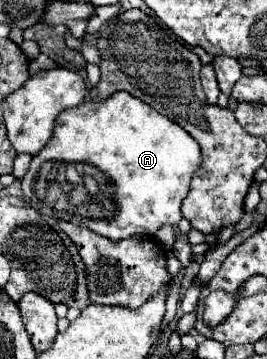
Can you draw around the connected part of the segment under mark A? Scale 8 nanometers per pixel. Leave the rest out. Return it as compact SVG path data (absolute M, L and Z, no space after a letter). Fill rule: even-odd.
M119 91L107 101L89 101L63 111L57 117L53 139L41 153L33 157L27 175L21 179L21 189L33 209L55 219L73 221L99 235L119 241L131 235L153 235L163 225L177 225L181 221L181 201L187 197L189 181L193 179L193 173L197 173L199 165L201 149L185 129L133 95ZM75 163L79 169L93 167L103 171L105 189L99 187L95 177L79 173Z

